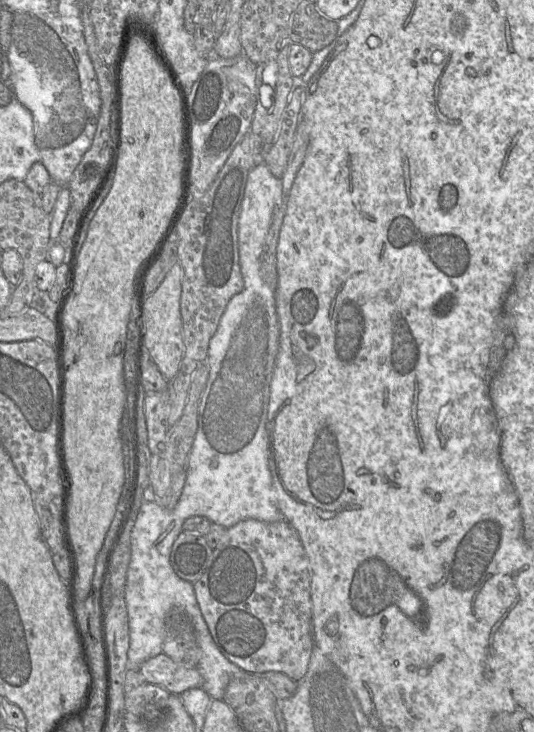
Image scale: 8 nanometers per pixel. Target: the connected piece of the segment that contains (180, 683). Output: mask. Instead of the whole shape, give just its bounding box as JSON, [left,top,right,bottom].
[138,653,203,695]

